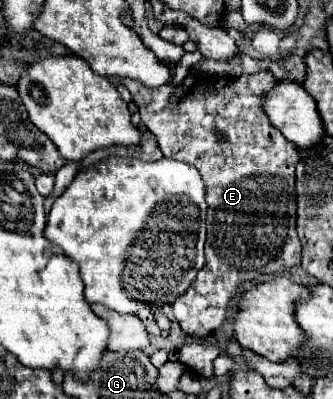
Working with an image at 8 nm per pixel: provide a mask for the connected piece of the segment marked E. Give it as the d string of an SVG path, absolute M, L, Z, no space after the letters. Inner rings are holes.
M190 71L186 75L186 79L174 87L172 83L166 83L158 89L150 89L150 87L144 87L142 83L138 81L132 81L132 79L118 79L118 83L122 83L130 93L132 93L132 101L138 105L138 113L142 117L142 123L148 127L148 131L154 133L164 157L168 159L174 159L174 161L182 161L182 163L190 163L192 167L196 167L206 183L206 203L208 203L208 215L206 215L206 225L208 225L208 237L206 237L206 263L204 267L198 271L198 277L196 281L190 285L190 289L180 295L174 303L172 303L172 311L174 311L174 317L178 319L180 327L190 335L190 337L198 337L198 339L204 339L208 337L212 331L216 331L218 327L222 327L222 323L226 321L228 317L228 305L230 301L238 295L238 289L248 283L248 281L266 281L268 277L272 277L274 273L278 271L286 271L286 269L292 269L296 265L300 265L300 259L302 259L302 243L296 235L296 175L294 175L294 169L298 165L298 159L300 159L300 153L296 149L294 143L290 143L270 121L266 121L266 111L262 109L262 101L266 101L266 93L278 83L276 77L270 73L270 71L258 71L258 73L252 73L252 75L240 75L240 77L210 77L210 75L202 75L202 73L194 73ZM214 131L220 131L226 135L226 143L218 143L216 141L216 135Z

